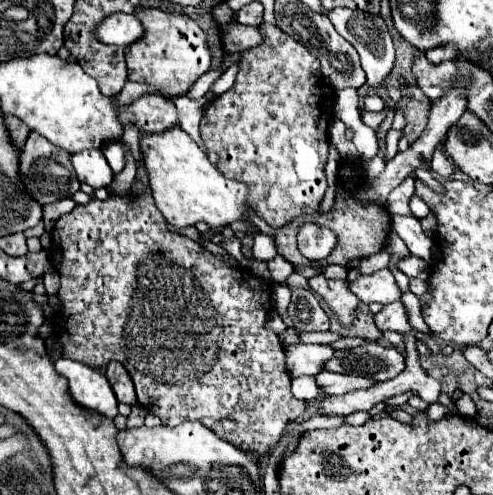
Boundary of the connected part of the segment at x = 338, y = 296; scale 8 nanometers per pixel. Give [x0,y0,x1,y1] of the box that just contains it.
[309,276,361,328]

